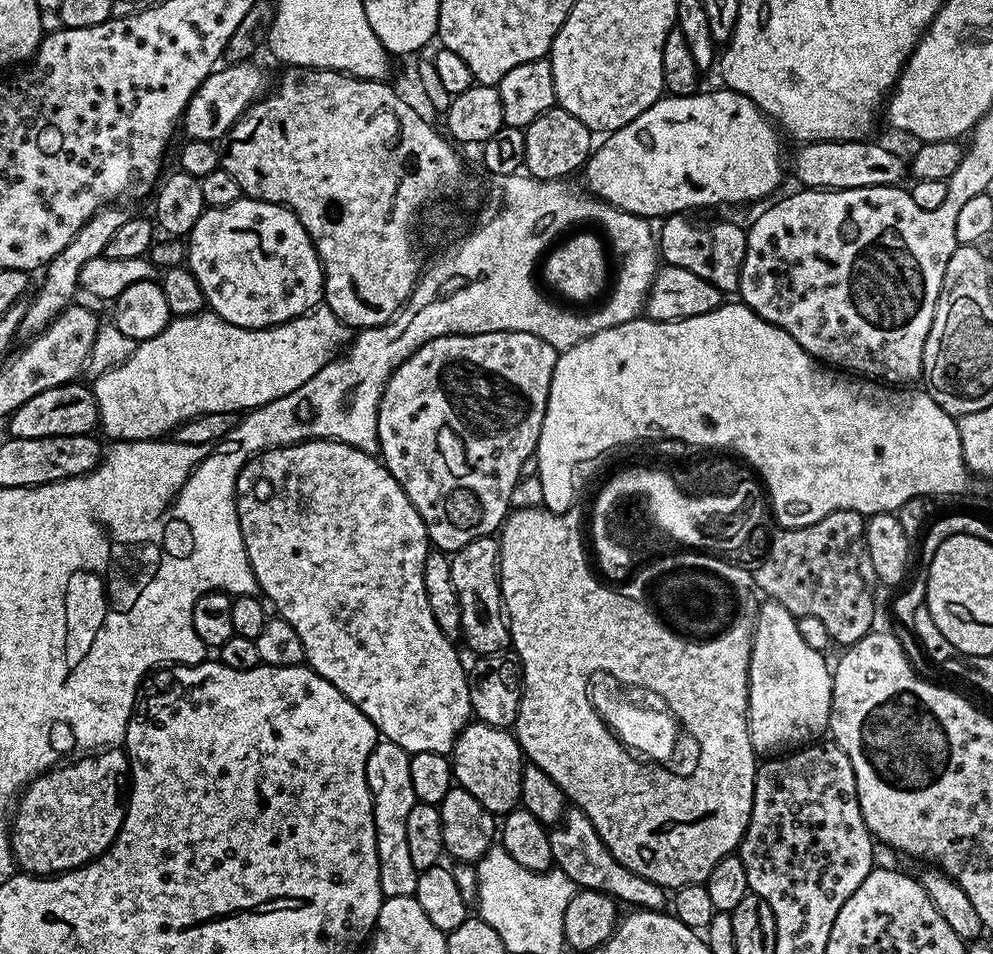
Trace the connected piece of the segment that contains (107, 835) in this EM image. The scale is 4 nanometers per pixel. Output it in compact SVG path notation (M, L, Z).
M104 750L91 758L77 760L80 760L77 764L65 763L43 772L18 797L10 839L15 863L19 867L21 864L25 873L55 876L83 868L116 840L126 811L120 787L130 780L128 757L120 750Z

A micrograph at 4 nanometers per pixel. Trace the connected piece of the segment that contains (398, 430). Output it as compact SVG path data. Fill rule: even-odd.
M487 332L486 334L470 334L469 336L443 336L426 342L406 362L402 362L388 377L384 392L380 395L380 409L376 411L376 437L380 440L379 455L388 473L402 486L406 498L418 510L422 522L428 531L429 541L445 554L456 552L466 542L474 542L479 536L491 536L503 525L512 503L510 494L514 494L514 486L520 480L519 470L522 462L536 450L536 443L542 430L542 422L546 418L546 406L550 398L550 382L554 374L554 366L558 349L542 342L534 334L525 332Z

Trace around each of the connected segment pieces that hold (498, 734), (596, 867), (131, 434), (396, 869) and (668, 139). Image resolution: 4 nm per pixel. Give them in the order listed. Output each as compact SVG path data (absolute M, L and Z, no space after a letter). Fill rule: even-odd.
M479 722L468 723L456 739L450 759L455 783L474 794L474 798L478 798L486 810L493 814L507 814L520 804L520 787L526 760L520 751L520 743L509 729Z
M574 806L565 811L564 819L549 831L549 840L555 867L563 870L579 889L604 892L619 903L626 902L629 907L643 911L661 911L667 905L667 891L622 866L610 854L593 823L580 808Z
M317 306L308 315L287 320L275 328L234 326L208 310L172 318L160 333L149 340L139 341L124 362L91 381L90 387L100 415L99 427L104 427L112 442L143 442L167 437L167 432L168 435L175 433L179 424L202 414L240 414L245 410L261 408L271 400L298 390L302 382L310 382L322 366L345 351L349 340L348 325L343 324L326 306Z
M380 738L377 739L374 750L366 762L366 778L368 786L372 789L372 813L374 814L374 826L376 827L376 849L378 850L378 882L380 883L380 895L384 898L402 898L403 896L415 896L416 877L418 875L414 861L410 859L410 849L406 842L406 818L410 810L418 803L414 794L414 785L410 783L410 754L402 750L394 742Z
M725 87L720 92L704 91L697 90L690 96L665 94L634 122L607 133L604 145L593 151L582 169L587 191L623 212L645 218L684 214L687 208L712 208L715 204L748 204L770 195L784 172L786 176L785 165L780 165L781 133L750 98Z

